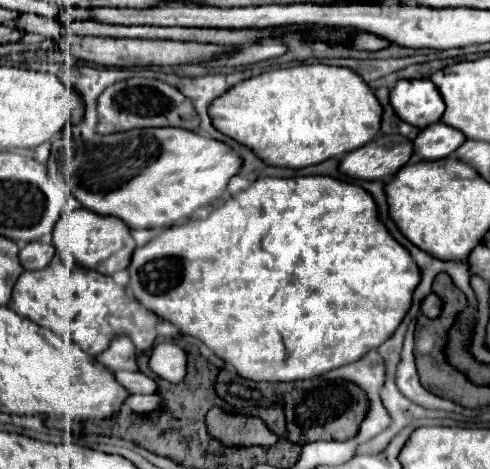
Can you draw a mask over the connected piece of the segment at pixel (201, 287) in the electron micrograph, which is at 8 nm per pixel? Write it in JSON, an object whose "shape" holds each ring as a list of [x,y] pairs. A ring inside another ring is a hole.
{"shape":[[[297,176],[297,178],[261,178],[247,190],[227,200],[221,208],[213,210],[209,218],[187,222],[183,226],[171,226],[161,236],[153,238],[143,248],[133,252],[133,264],[129,268],[131,282],[129,294],[135,296],[145,308],[175,324],[183,334],[205,342],[229,368],[233,366],[241,378],[255,382],[297,382],[323,376],[325,372],[359,360],[369,350],[377,350],[403,322],[411,304],[413,292],[421,282],[421,270],[417,268],[411,254],[395,242],[379,220],[377,204],[373,196],[357,184],[337,180],[331,176]]]}

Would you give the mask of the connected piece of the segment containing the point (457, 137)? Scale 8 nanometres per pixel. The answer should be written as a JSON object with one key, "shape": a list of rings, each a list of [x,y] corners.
{"shape":[[[443,122],[431,124],[419,132],[415,138],[415,158],[419,160],[439,160],[453,154],[467,138],[461,130],[447,126]]]}

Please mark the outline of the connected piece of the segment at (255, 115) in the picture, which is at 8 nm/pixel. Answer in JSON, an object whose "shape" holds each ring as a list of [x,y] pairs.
{"shape":[[[301,64],[295,68],[273,70],[243,80],[243,84],[235,84],[235,88],[225,92],[225,96],[219,96],[209,106],[209,110],[213,126],[217,130],[251,148],[267,164],[285,168],[307,168],[369,144],[377,136],[383,116],[383,108],[375,92],[369,88],[369,84],[365,84],[361,76],[357,76],[357,72],[353,72],[351,68],[337,68],[325,64]]]}

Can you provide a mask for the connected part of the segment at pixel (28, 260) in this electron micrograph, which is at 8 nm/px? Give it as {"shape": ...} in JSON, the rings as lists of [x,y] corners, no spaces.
{"shape":[[[29,242],[25,248],[19,252],[19,260],[25,270],[41,270],[47,268],[49,262],[55,256],[55,246],[53,244],[43,244],[43,242]]]}

